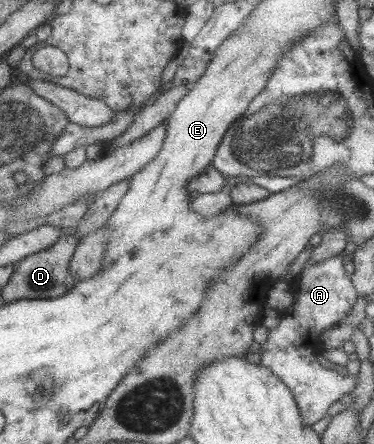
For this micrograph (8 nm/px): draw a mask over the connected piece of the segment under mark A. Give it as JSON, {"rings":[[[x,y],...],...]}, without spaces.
{"rings":[[[337,255],[317,264],[306,262],[301,273],[291,283],[293,303],[283,310],[283,314],[291,315],[280,318],[278,325],[270,328],[265,341],[260,343],[261,358],[258,365],[270,370],[289,388],[303,424],[306,425],[325,418],[331,404],[340,396],[348,394],[355,384],[355,377],[331,372],[319,364],[316,358],[323,349],[320,344],[321,333],[340,325],[358,299],[343,264],[343,258]]]}

